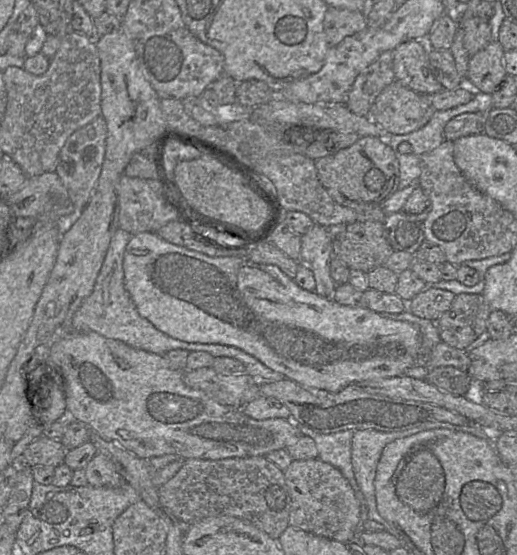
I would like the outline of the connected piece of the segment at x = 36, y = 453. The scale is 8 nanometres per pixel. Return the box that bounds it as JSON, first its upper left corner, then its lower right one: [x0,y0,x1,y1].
[23,435,66,467]

